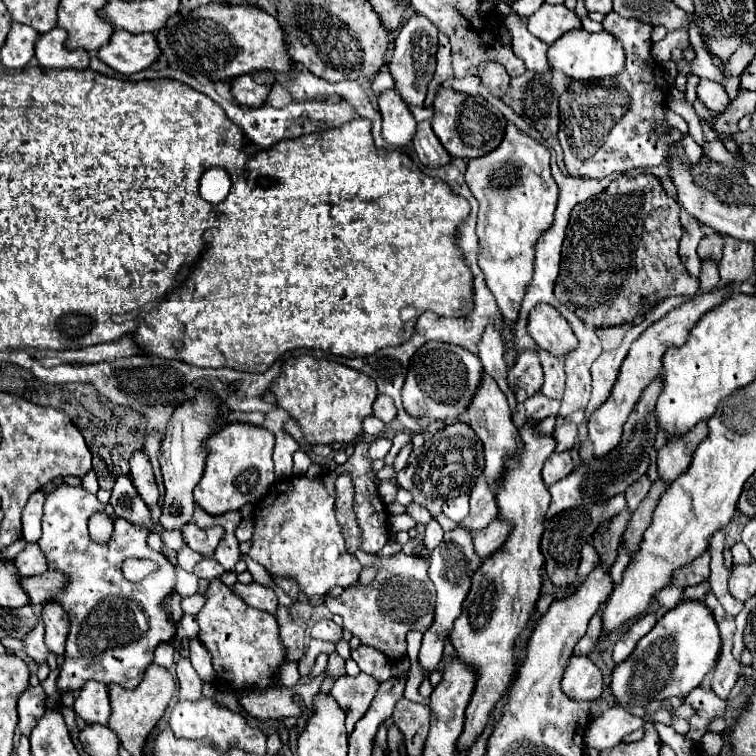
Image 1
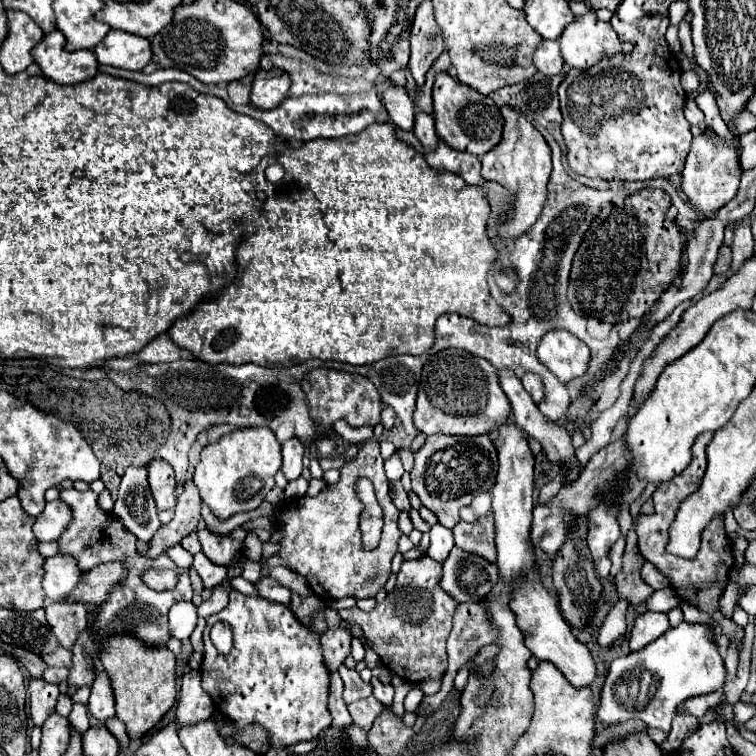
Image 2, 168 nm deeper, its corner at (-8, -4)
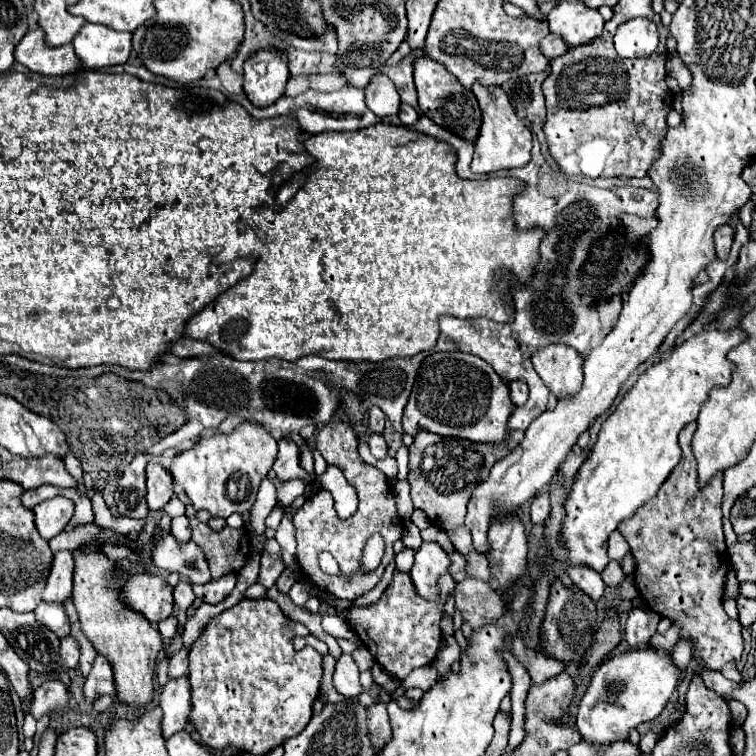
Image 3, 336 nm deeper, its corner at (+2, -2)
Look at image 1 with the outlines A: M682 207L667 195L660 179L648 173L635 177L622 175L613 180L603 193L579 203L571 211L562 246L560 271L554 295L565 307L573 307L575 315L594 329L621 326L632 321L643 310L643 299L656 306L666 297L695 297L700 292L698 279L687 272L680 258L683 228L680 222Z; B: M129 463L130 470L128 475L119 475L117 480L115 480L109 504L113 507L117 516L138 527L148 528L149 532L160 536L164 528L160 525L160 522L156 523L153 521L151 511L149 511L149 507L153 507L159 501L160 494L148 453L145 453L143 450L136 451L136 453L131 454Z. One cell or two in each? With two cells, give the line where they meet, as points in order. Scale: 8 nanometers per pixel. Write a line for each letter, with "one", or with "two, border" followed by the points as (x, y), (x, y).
A: one
B: two, border (128, 475), (140, 498), (148, 507)

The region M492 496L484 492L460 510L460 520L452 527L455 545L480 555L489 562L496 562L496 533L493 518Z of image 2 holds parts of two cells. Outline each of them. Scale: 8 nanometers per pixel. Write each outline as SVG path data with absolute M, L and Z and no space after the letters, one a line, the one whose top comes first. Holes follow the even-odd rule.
M484 492L471 500L470 505L460 510L460 519L465 522L477 521L492 510L492 496L490 492Z
M491 511L477 521L465 522L460 519L452 527L452 532L455 545L491 563L496 562L495 520Z

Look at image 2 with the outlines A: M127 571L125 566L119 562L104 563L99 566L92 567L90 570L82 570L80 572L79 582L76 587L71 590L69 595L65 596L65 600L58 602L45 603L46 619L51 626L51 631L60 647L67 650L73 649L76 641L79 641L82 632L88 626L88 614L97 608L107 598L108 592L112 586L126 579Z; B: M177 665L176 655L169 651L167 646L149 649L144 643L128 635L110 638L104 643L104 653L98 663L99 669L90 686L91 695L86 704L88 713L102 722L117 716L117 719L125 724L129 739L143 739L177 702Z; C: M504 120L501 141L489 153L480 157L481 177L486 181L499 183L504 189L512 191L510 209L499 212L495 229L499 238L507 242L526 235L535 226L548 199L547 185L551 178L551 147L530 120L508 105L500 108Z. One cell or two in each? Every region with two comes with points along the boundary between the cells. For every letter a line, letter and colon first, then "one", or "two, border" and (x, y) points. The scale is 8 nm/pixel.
A: two, border (65, 600), (80, 601), (90, 611)
B: two, border (99, 669), (101, 668), (106, 673), (110, 683), (115, 701), (116, 715)
C: one

